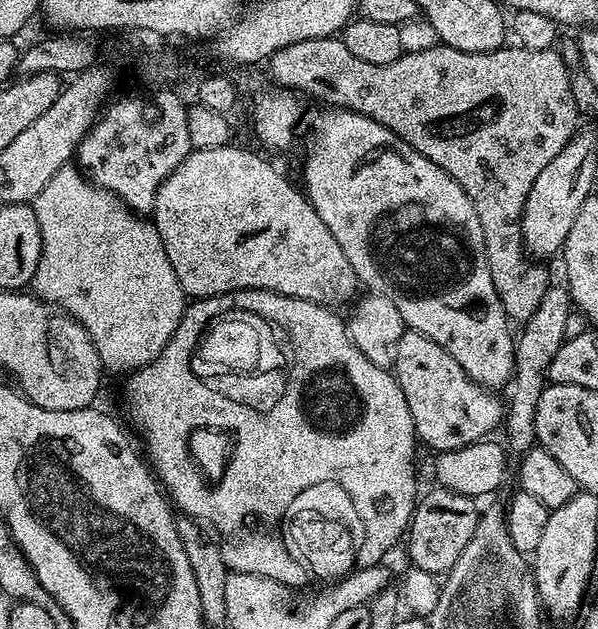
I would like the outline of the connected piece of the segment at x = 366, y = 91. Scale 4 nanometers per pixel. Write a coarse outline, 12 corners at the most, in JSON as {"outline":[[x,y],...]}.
{"outline":[[339,37],[269,56],[278,88],[379,121],[477,207],[510,320],[547,268],[535,177],[579,131],[560,50]]}

